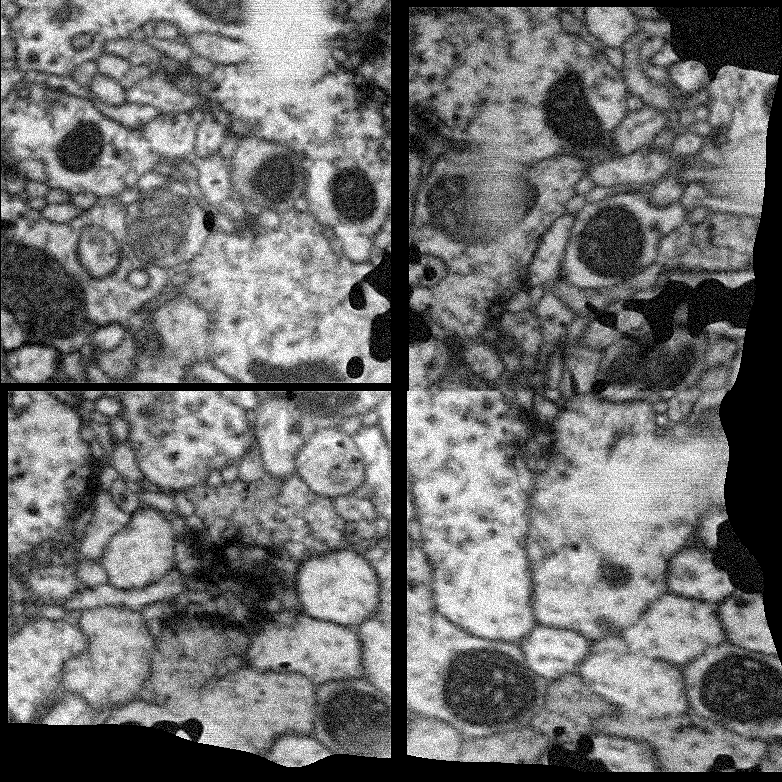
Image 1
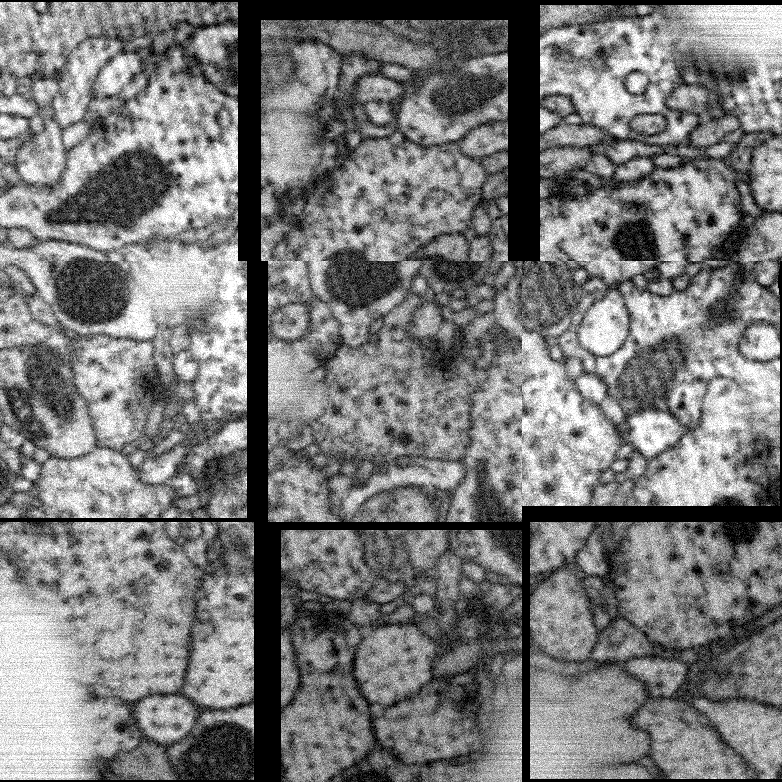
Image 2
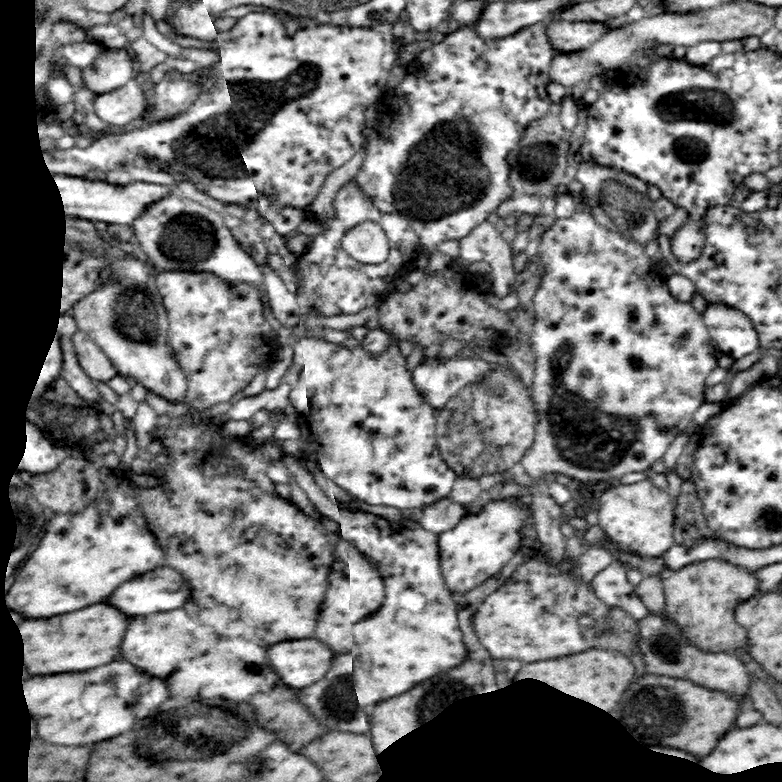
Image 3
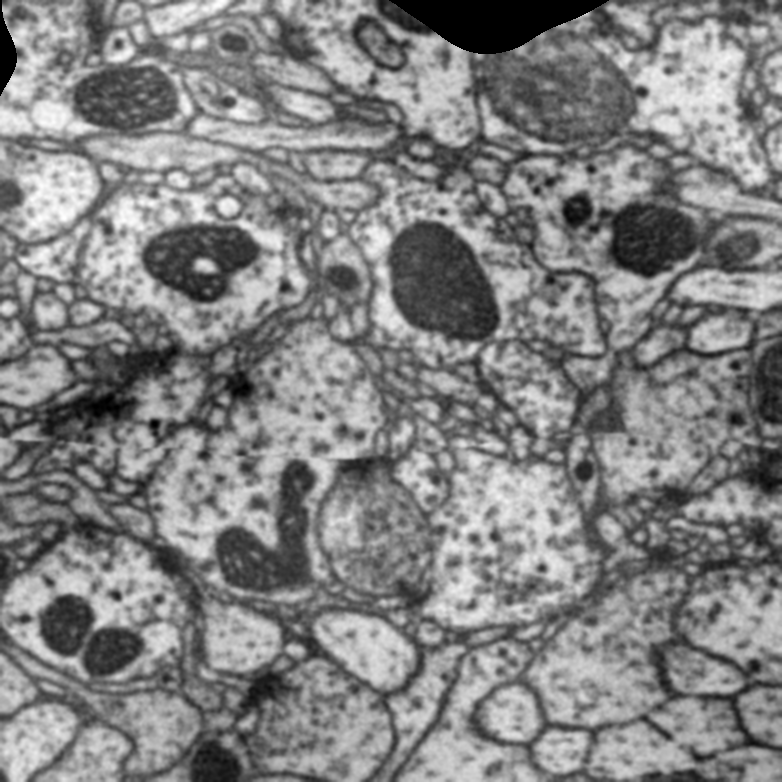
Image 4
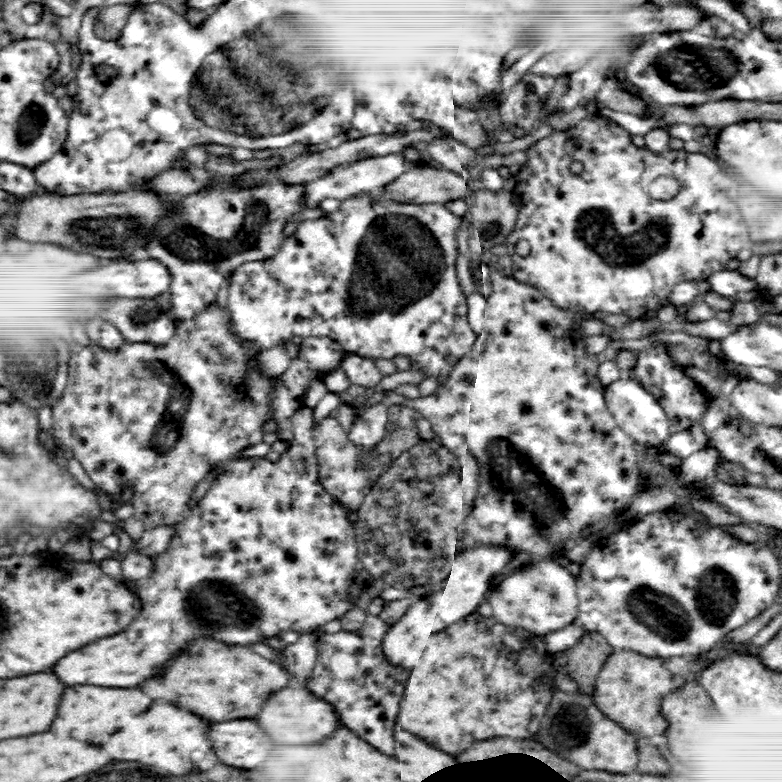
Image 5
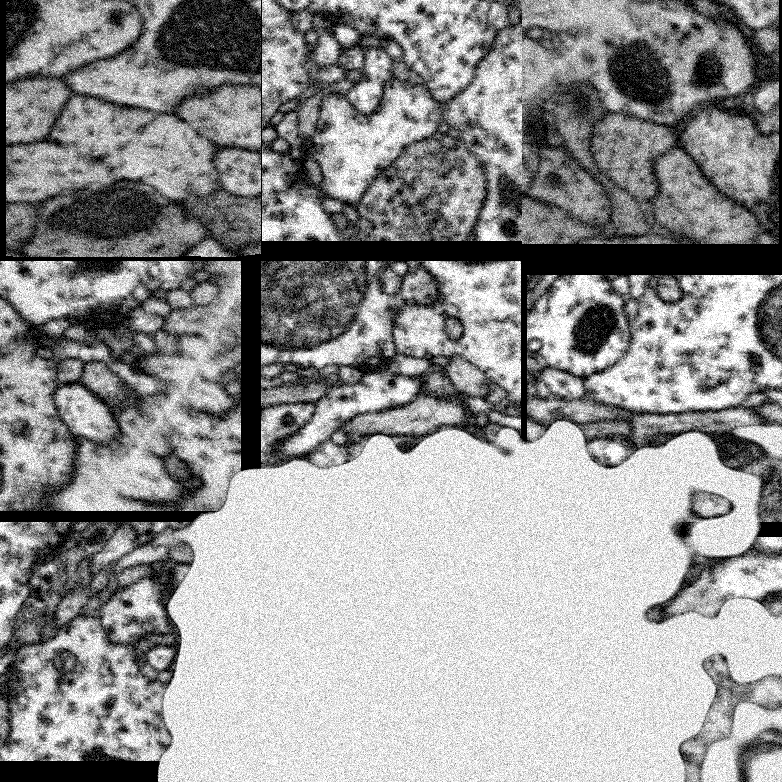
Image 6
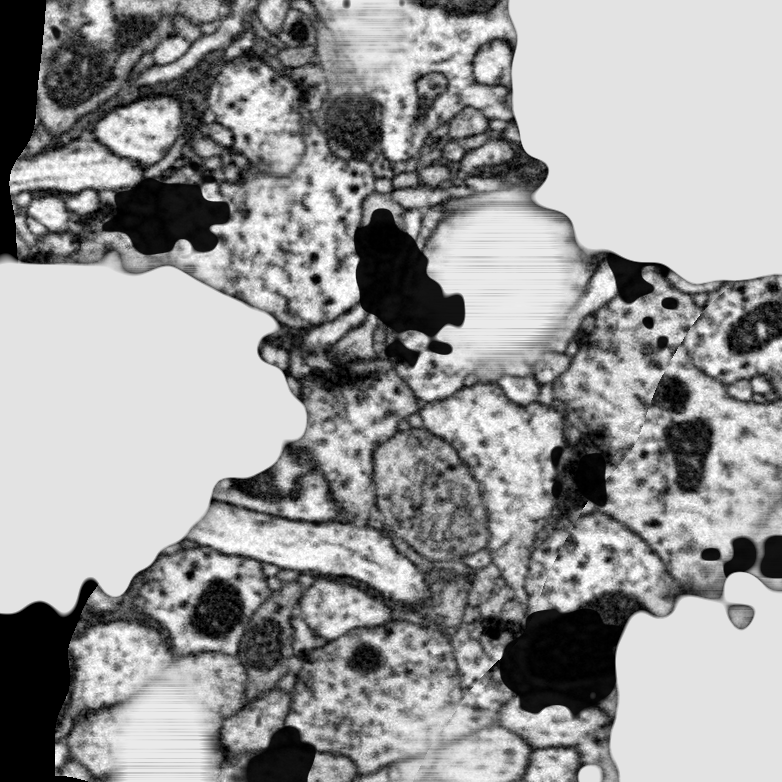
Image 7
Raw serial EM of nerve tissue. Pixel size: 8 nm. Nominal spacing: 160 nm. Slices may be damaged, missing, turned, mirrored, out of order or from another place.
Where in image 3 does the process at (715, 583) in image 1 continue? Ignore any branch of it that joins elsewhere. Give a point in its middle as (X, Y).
(159, 591)

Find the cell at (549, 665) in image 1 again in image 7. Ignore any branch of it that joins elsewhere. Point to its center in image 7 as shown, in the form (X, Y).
(551, 770)

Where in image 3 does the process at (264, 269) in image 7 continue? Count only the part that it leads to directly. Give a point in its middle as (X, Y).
(695, 131)

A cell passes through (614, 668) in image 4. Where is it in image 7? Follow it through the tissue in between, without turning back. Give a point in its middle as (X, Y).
(549, 718)

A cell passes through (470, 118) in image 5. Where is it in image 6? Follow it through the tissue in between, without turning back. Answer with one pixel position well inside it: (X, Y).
(469, 380)

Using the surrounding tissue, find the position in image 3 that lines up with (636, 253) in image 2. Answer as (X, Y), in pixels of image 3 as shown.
(692, 143)

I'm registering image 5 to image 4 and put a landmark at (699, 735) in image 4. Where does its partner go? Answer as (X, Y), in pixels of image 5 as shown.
(80, 723)

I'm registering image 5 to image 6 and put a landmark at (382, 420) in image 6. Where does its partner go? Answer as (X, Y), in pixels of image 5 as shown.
(360, 201)

